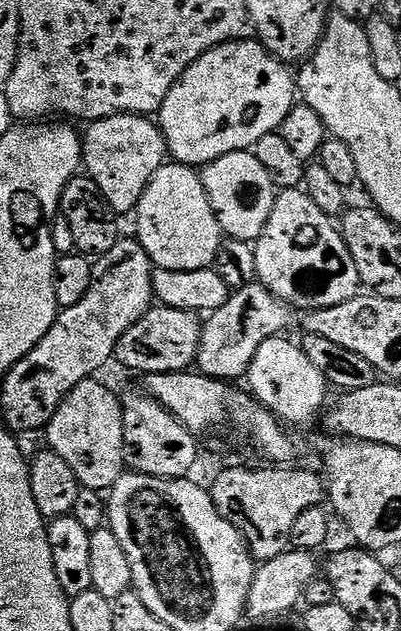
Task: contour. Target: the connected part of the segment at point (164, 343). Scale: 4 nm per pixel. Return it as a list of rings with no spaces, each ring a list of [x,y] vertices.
[[[168,305],[152,307],[144,317],[137,319],[137,323],[133,323],[133,327],[129,327],[129,331],[125,331],[125,335],[121,335],[115,348],[114,360],[140,375],[185,373],[196,364],[202,334],[203,321],[200,314]]]

